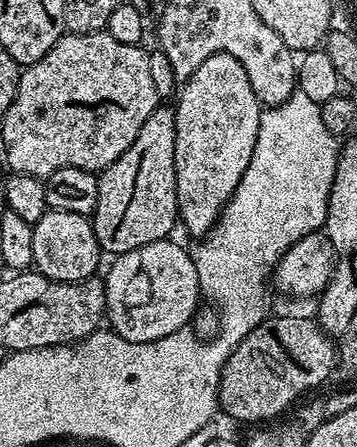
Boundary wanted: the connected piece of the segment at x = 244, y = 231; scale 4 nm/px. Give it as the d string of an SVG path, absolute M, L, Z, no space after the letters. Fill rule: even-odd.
M294 96L281 105L274 105L271 109L262 111L260 128L257 131L257 144L253 148L252 157L249 159L247 170L244 171L243 178L237 184L236 190L233 192L233 195L230 196L229 203L222 209L222 213L218 216L216 223L202 239L204 240L203 244L199 245L197 250L193 252L197 276L200 276L201 272L264 272L267 274L270 271L271 265L274 265L279 260L282 253L290 249L294 243L300 241L300 239L312 231L320 229L324 225L324 220L327 215L329 196L329 192L321 192L321 184L325 184L325 187L329 190L331 189L331 183L328 180L321 180L321 152L325 152L325 176L333 176L329 172L329 152L339 152L339 146L330 127L322 119L319 104L302 96ZM317 194L320 194L321 201L315 204L314 198ZM285 232L293 232L293 236L289 236L289 240L285 240Z

